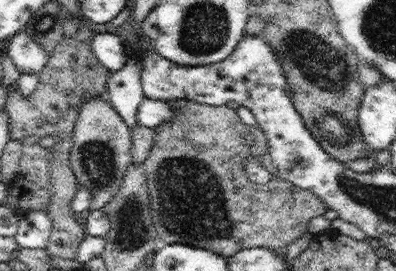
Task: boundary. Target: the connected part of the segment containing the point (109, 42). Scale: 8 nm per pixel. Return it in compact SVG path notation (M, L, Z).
M95 33L94 38L92 38L92 51L94 55L108 70L112 73L120 70L130 59L130 51L124 46L123 39L113 33Z

